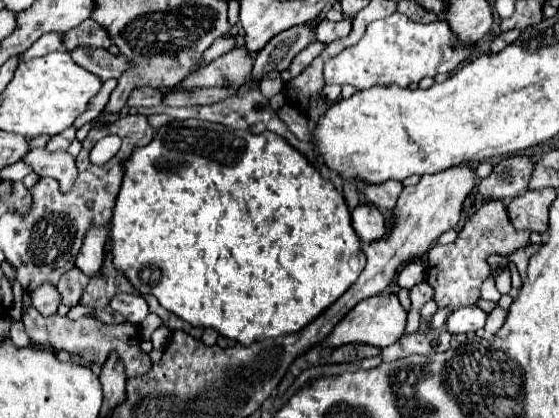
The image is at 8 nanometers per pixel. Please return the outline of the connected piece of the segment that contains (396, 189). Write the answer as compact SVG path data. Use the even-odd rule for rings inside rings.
M384 182L384 184L376 184L376 186L362 184L362 190L364 190L364 196L368 202L392 213L392 208L398 200L398 194L402 192L402 184L400 182Z

